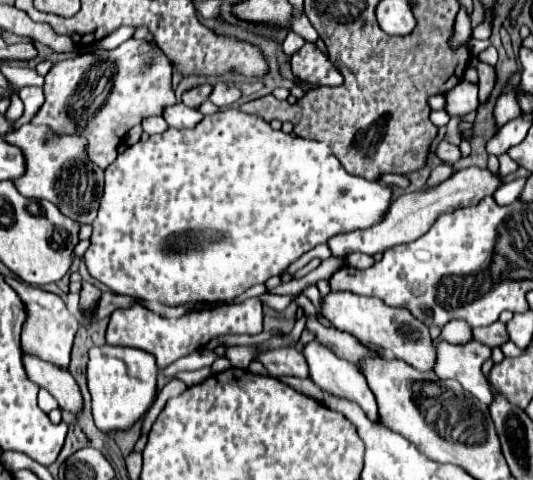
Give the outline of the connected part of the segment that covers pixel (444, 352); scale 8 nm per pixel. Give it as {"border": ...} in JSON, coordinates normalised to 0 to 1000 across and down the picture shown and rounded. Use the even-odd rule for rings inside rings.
{"border":[[[826,710],[818,723],[822,748],[814,777],[826,790],[856,790],[878,819],[886,819],[901,840],[919,844],[927,831],[923,810],[904,777],[904,756],[919,744],[919,727],[897,710],[878,710],[871,719],[844,719]]]}

